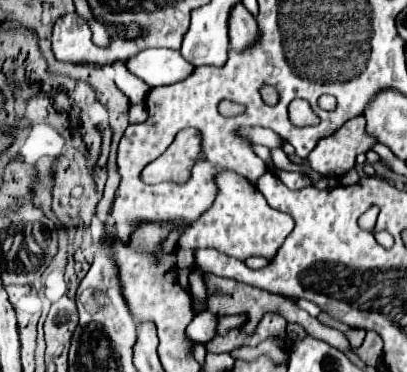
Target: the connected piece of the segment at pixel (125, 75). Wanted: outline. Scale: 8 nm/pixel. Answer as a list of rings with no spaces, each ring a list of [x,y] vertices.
[[[114,62],[114,82],[116,86],[128,96],[130,104],[144,104],[150,86],[146,82],[142,82],[140,78],[136,78],[134,74],[130,74],[124,66],[124,62]]]

